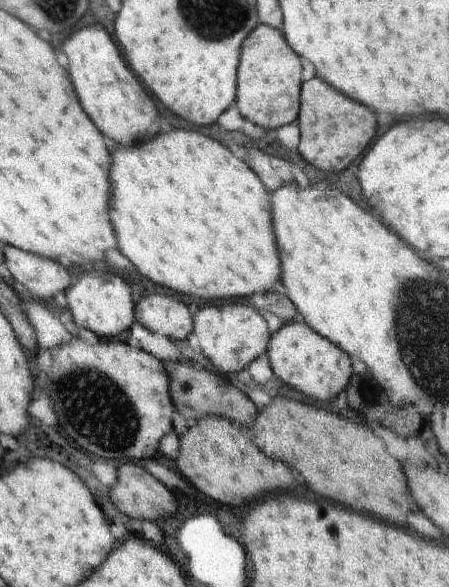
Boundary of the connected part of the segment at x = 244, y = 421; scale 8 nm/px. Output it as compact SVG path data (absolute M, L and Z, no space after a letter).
M184 359L161 362L168 373L170 395L175 410L184 415L186 419L193 419L197 422L204 417L225 417L245 428L254 419L256 405L247 397L242 385L234 383L222 374L200 369L196 364Z

